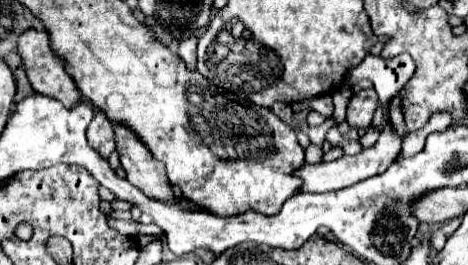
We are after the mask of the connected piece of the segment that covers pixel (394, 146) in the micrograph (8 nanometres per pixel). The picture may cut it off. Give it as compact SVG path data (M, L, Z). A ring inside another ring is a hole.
M386 126L381 132L377 144L373 148L363 150L357 156L341 156L333 162L321 162L321 164L303 164L299 170L293 172L293 176L297 176L303 184L299 186L299 192L333 192L333 190L341 190L347 186L353 186L365 178L383 174L397 158L401 150L401 138L395 136L395 131L392 126Z

